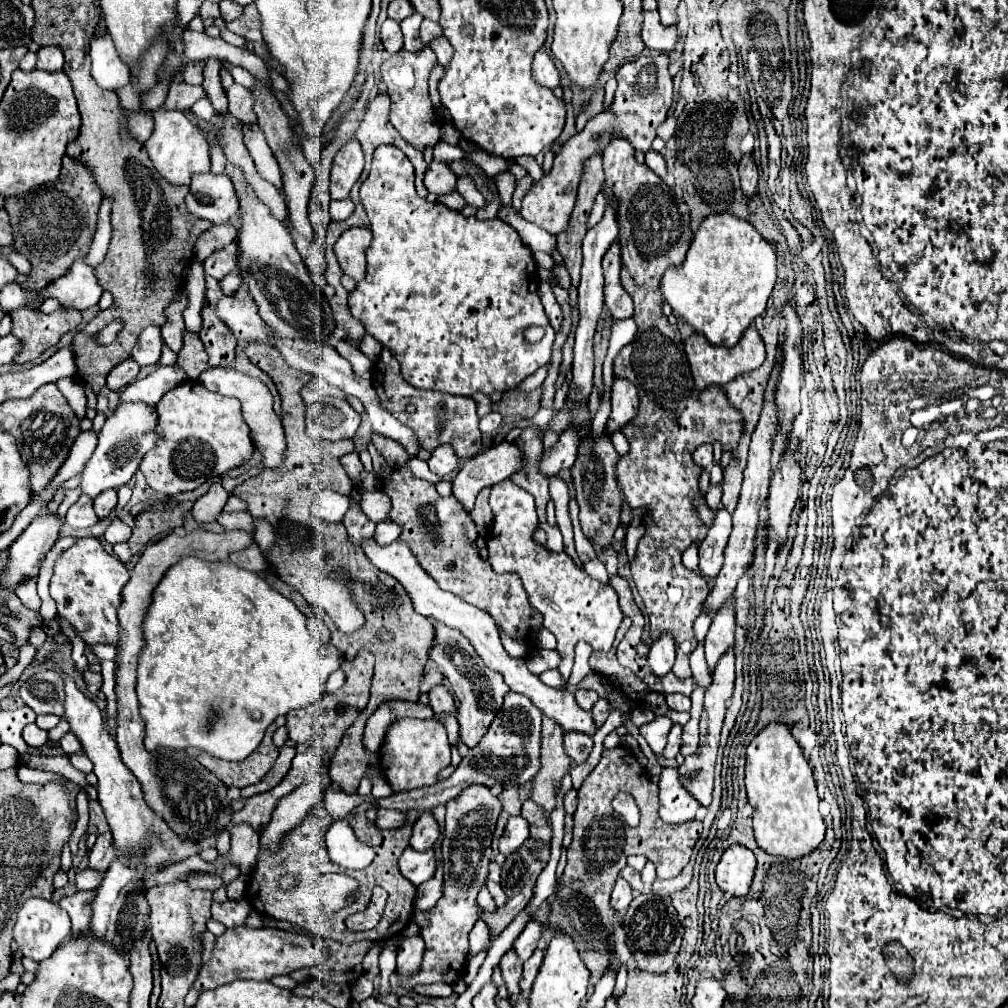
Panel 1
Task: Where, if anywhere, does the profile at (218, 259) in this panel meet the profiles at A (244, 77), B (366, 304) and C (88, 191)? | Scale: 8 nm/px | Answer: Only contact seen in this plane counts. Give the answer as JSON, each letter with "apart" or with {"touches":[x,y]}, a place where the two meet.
{"A":"apart","B":"apart","C":"apart"}

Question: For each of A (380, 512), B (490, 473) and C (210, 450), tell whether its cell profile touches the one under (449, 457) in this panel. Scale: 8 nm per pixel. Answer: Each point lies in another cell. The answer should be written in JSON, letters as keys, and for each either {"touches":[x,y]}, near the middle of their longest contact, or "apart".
{"A":"apart","B":{"touches":[457,469]},"C":"apart"}

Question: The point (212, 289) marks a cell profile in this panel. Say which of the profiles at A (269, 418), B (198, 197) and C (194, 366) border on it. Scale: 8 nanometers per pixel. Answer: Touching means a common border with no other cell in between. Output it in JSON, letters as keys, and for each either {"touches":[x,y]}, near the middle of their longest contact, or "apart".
{"A":{"touches":[219,366]},"B":"apart","C":{"touches":[204,348]}}

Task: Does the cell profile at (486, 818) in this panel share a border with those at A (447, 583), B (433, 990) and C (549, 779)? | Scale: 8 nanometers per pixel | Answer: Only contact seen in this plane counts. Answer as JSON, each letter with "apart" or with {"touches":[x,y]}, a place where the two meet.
{"A":"apart","B":{"touches":[431,983]},"C":"apart"}

